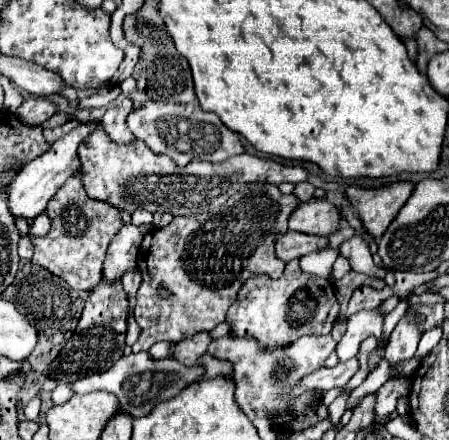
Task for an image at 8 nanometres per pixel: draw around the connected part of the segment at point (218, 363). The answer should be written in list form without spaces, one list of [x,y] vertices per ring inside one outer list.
[[[203,354],[199,364],[205,368],[205,376],[207,378],[215,378],[215,376],[231,376],[231,366],[225,360],[215,360],[209,354]]]

